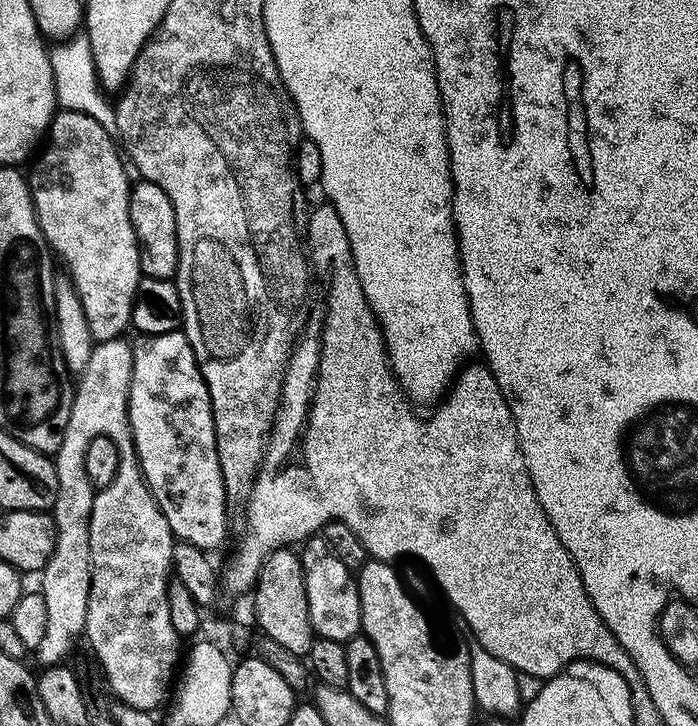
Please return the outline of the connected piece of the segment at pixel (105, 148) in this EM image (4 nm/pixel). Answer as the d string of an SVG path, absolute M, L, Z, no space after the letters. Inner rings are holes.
M60 110L48 126L43 148L31 161L32 173L29 171L26 176L42 234L59 263L61 260L68 271L65 272L67 279L71 280L82 302L82 310L86 310L86 322L90 322L93 341L123 337L132 323L132 303L142 273L134 226L130 226L130 181L126 170L122 170L117 141L113 133L94 118L75 110Z

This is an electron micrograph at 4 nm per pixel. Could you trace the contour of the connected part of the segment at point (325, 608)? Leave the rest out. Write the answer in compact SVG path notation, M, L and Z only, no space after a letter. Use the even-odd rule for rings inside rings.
M323 534L309 536L303 541L300 561L306 578L306 602L310 606L310 622L316 636L346 642L361 635L360 595L356 576L330 550Z

